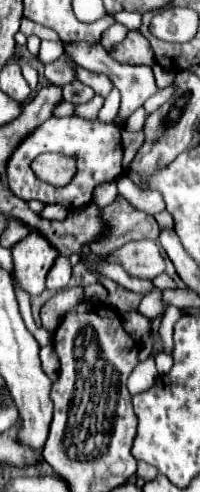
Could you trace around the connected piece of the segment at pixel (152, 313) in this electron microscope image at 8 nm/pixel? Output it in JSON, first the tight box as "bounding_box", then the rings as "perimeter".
{"bounding_box":[138,287,165,319],"perimeter":[[[154,287],[148,295],[144,296],[144,299],[140,303],[140,307],[138,307],[138,311],[140,311],[142,315],[146,315],[148,319],[160,317],[160,315],[165,312],[161,299],[162,291],[159,288]]]}

